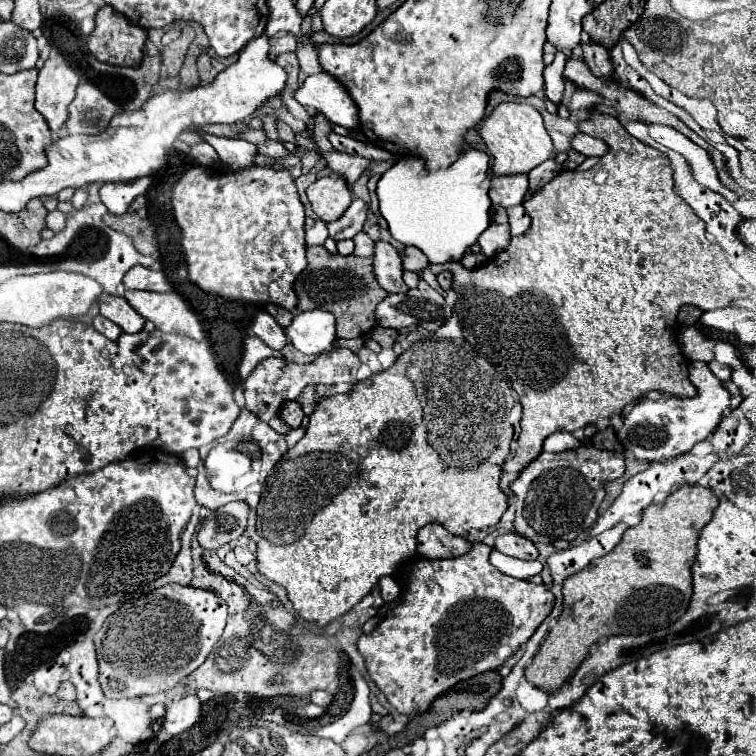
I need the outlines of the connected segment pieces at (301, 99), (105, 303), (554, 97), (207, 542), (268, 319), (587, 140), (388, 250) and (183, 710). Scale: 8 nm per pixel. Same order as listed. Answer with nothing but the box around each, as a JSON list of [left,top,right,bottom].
[[293,71,359,129],[99,295,145,333],[545,51,565,105],[197,501,251,549],[253,311,287,349],[571,133,607,157],[373,241,407,293],[163,695,201,735]]

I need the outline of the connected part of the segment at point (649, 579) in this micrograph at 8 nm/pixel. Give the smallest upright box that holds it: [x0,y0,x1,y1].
[525,485,719,691]

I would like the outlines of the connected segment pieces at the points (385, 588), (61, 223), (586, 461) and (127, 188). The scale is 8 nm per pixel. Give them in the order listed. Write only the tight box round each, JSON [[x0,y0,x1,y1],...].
[[381,577,399,603],[47,211,65,233],[511,445,625,543],[99,177,151,215]]

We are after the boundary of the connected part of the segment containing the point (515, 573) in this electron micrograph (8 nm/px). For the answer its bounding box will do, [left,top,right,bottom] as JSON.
[491,549,543,579]

